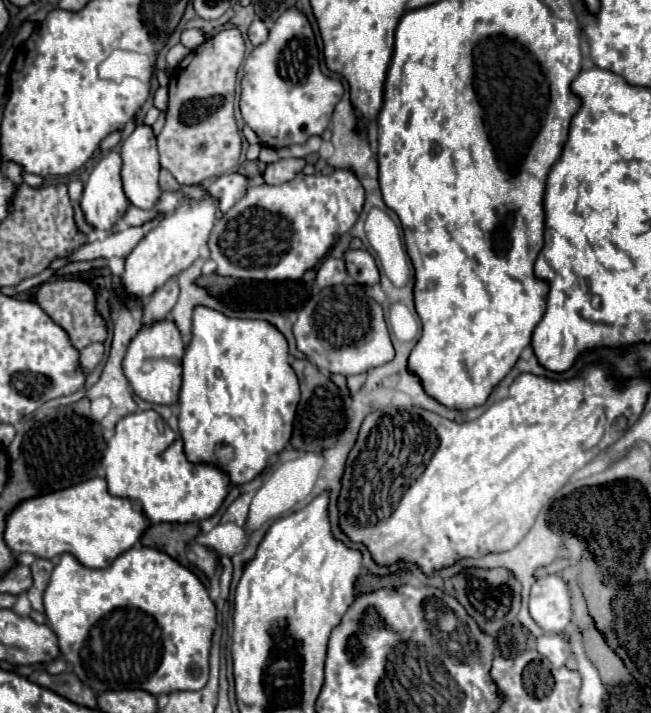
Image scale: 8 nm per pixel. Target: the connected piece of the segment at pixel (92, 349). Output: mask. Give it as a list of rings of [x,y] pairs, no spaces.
[[[91,343],[89,347],[81,349],[81,367],[85,373],[89,373],[91,369],[95,369],[95,365],[103,359],[105,353],[105,345],[103,343]]]

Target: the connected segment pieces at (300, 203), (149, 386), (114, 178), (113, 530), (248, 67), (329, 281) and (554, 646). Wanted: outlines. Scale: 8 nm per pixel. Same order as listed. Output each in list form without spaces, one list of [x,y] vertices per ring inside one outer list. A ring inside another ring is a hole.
[[[339,169],[331,175],[303,175],[299,173],[293,181],[283,185],[251,185],[247,195],[239,199],[225,215],[217,221],[211,231],[209,251],[211,259],[217,263],[219,275],[239,277],[239,279],[257,279],[257,281],[285,281],[301,279],[307,269],[313,269],[331,249],[335,235],[347,233],[365,201],[365,191],[359,179],[345,169]]]
[[[163,319],[163,321],[153,321],[151,325],[143,325],[139,333],[131,339],[127,347],[127,355],[123,359],[123,371],[133,391],[143,401],[149,403],[165,403],[165,405],[177,403],[177,391],[181,389],[183,351],[185,351],[185,343],[173,319]]]
[[[111,151],[93,167],[85,183],[81,207],[85,219],[97,229],[109,229],[121,219],[129,205],[123,193],[119,171],[121,157],[117,151]]]
[[[95,477],[69,489],[23,501],[7,517],[5,541],[15,553],[31,553],[43,559],[71,553],[85,567],[103,569],[131,549],[145,529],[147,519],[143,511],[137,509],[131,499],[111,495],[105,479]]]
[[[289,7],[275,21],[269,39],[253,49],[243,69],[241,115],[271,149],[305,143],[309,137],[321,135],[343,95],[343,83],[323,75],[315,33],[305,13],[297,7]]]
[[[327,257],[319,271],[317,271],[317,279],[315,283],[319,287],[331,287],[331,285],[339,285],[343,283],[347,277],[347,269],[345,269],[345,261],[343,259],[335,259],[335,257]]]
[[[549,633],[537,639],[537,651],[545,655],[553,663],[553,667],[563,667],[571,653],[569,643],[565,643],[559,635],[549,635]]]

